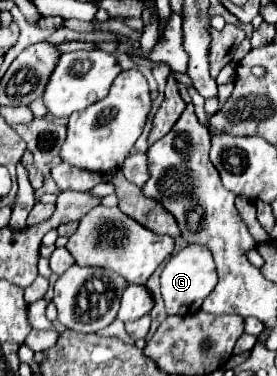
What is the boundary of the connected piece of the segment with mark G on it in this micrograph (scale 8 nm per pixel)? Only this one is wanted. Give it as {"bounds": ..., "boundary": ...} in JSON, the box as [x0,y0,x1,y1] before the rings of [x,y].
{"bounds":[161,245,217,315],"boundary":[[[185,245],[179,253],[171,255],[161,271],[161,295],[167,315],[191,315],[201,309],[201,303],[217,285],[215,261],[205,245]]]}

